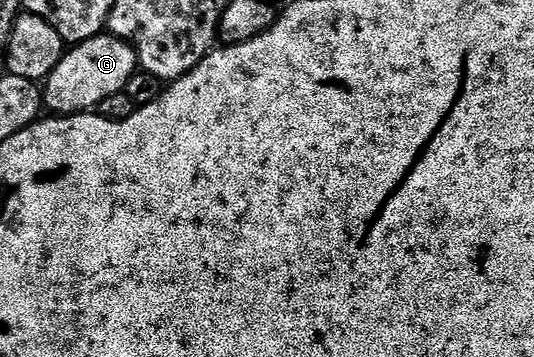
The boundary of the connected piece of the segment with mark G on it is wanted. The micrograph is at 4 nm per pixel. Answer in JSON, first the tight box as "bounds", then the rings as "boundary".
{"bounds":[42,32,138,116],"boundary":[[[103,32],[95,38],[73,45],[65,53],[64,58],[56,65],[54,72],[50,72],[50,76],[42,86],[42,89],[44,89],[43,109],[45,106],[48,109],[45,111],[51,112],[56,116],[87,114],[95,111],[96,106],[102,104],[102,100],[106,100],[106,96],[123,94],[130,76],[134,76],[137,72],[138,63],[135,48],[129,42],[124,42],[120,38],[113,38],[111,34]]]}

